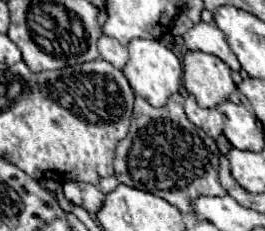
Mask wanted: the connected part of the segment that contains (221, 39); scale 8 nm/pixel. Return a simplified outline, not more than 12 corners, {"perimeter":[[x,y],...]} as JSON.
{"perimeter":[[195,24],[183,34],[185,48],[215,54],[231,70],[237,56],[215,24]]}

